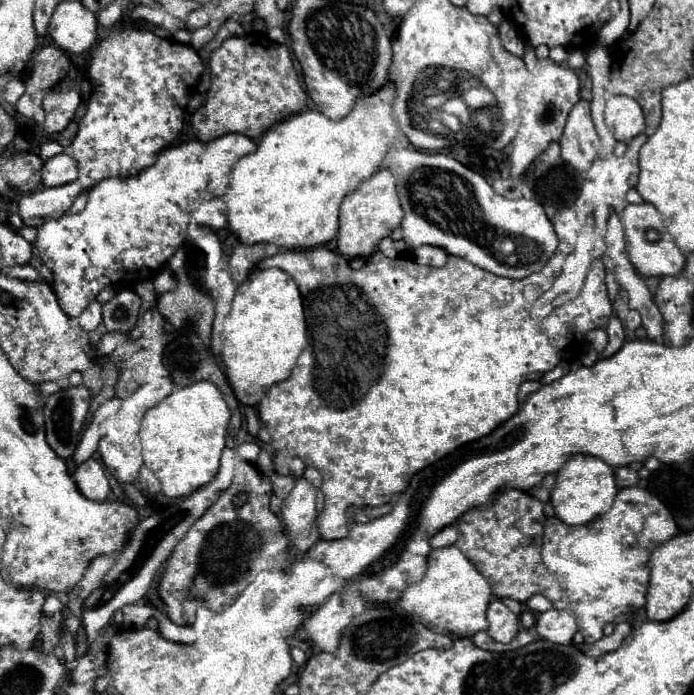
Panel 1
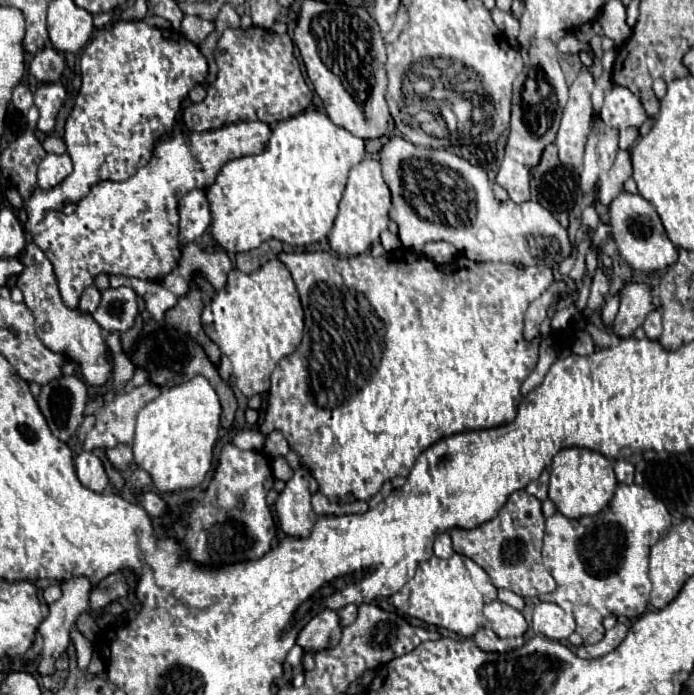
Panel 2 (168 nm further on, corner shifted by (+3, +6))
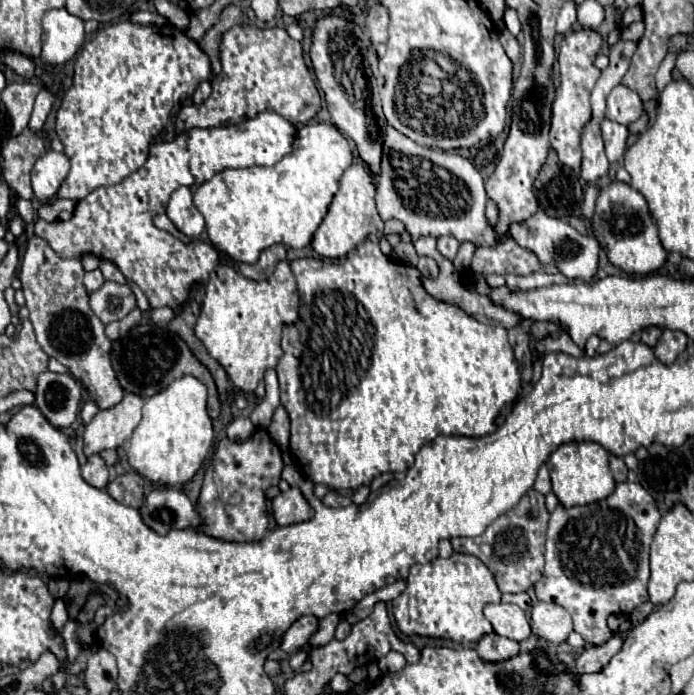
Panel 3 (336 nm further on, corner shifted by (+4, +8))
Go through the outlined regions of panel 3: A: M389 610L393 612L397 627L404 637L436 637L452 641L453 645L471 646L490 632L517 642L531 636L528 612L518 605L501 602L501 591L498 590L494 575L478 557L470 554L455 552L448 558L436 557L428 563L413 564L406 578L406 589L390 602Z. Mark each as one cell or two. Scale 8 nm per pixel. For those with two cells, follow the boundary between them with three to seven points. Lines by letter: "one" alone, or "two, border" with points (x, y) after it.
A: two, border (500, 602), (488, 603), (482, 609), (482, 613), (493, 631)

